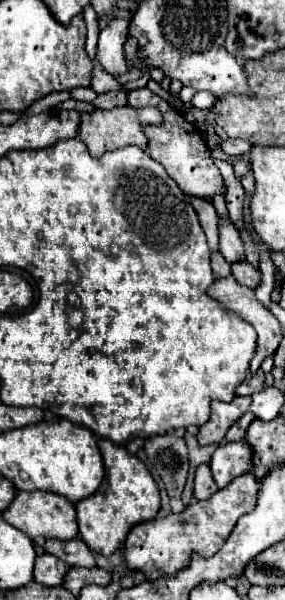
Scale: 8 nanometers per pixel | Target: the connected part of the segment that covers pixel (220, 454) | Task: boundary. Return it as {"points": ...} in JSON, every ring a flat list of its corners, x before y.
{"points":[[244,441,220,443,210,461,210,469,212,469,216,485,222,489,234,477,244,475,248,471,250,457,252,453,248,453,248,445,244,445]]}

